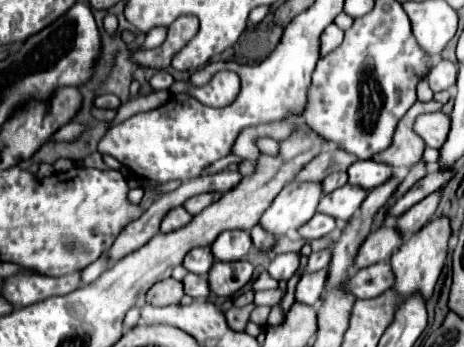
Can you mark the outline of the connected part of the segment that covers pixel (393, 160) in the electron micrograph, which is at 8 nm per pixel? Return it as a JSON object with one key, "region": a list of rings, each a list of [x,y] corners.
{"region":[[[406,114],[404,120],[402,120],[402,122],[398,124],[398,128],[396,128],[392,148],[388,148],[386,152],[374,156],[374,160],[386,162],[388,166],[395,168],[393,169],[393,174],[399,182],[403,181],[414,164],[420,162],[422,152],[424,152],[424,146],[426,146],[426,144],[422,142],[422,138],[414,136],[412,124],[414,124],[416,116],[418,116],[418,114]]]}

